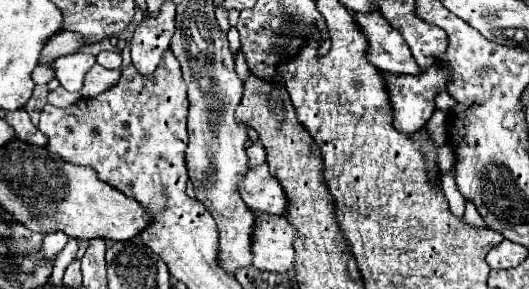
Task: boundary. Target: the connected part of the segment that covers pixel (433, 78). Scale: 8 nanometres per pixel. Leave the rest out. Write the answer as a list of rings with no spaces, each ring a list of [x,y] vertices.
[[[433,67],[433,69],[427,69],[423,71],[421,75],[411,75],[411,77],[403,77],[403,75],[391,75],[387,73],[387,89],[389,89],[389,99],[391,99],[391,105],[395,109],[393,113],[393,125],[399,129],[399,131],[405,131],[405,133],[415,133],[417,129],[421,129],[433,115],[435,111],[435,97],[439,91],[445,91],[447,87],[447,69],[439,69]]]

